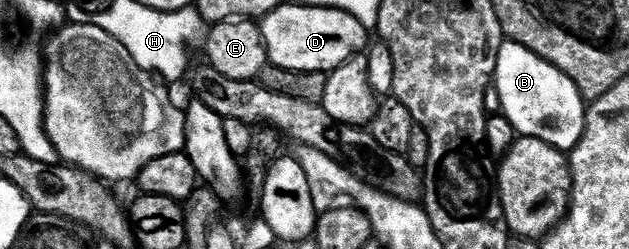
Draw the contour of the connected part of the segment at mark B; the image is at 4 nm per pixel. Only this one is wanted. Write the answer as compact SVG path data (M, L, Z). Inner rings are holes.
M506 40L497 61L495 94L496 90L501 97L500 109L520 137L538 138L562 152L571 152L577 147L585 131L587 103L572 80L548 60L517 42Z

